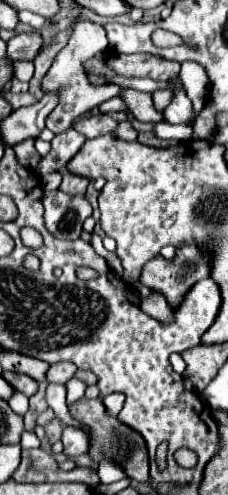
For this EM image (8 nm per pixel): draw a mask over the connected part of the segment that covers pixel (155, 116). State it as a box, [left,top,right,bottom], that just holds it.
[120,88,162,122]

